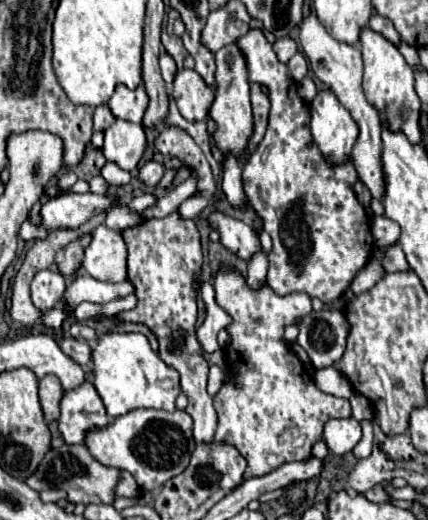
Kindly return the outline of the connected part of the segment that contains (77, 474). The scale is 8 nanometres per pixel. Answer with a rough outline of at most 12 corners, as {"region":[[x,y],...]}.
{"region":[[84,444],[46,452],[24,482],[72,504],[112,504],[120,470]]}

